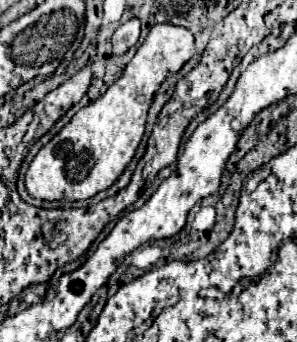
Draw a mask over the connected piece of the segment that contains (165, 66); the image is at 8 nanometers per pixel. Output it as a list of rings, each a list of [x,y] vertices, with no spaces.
[[[156,24],[152,26],[150,34],[142,42],[142,46],[136,50],[134,58],[126,64],[122,76],[94,102],[80,108],[72,120],[46,144],[40,148],[40,152],[34,156],[34,160],[28,166],[26,172],[26,190],[32,198],[40,200],[88,200],[96,196],[98,192],[110,188],[118,176],[124,172],[124,168],[130,164],[140,138],[144,134],[146,114],[152,104],[152,96],[158,90],[158,86],[170,76],[176,74],[192,56],[194,56],[194,34],[188,32],[188,28],[174,26],[174,24]]]

